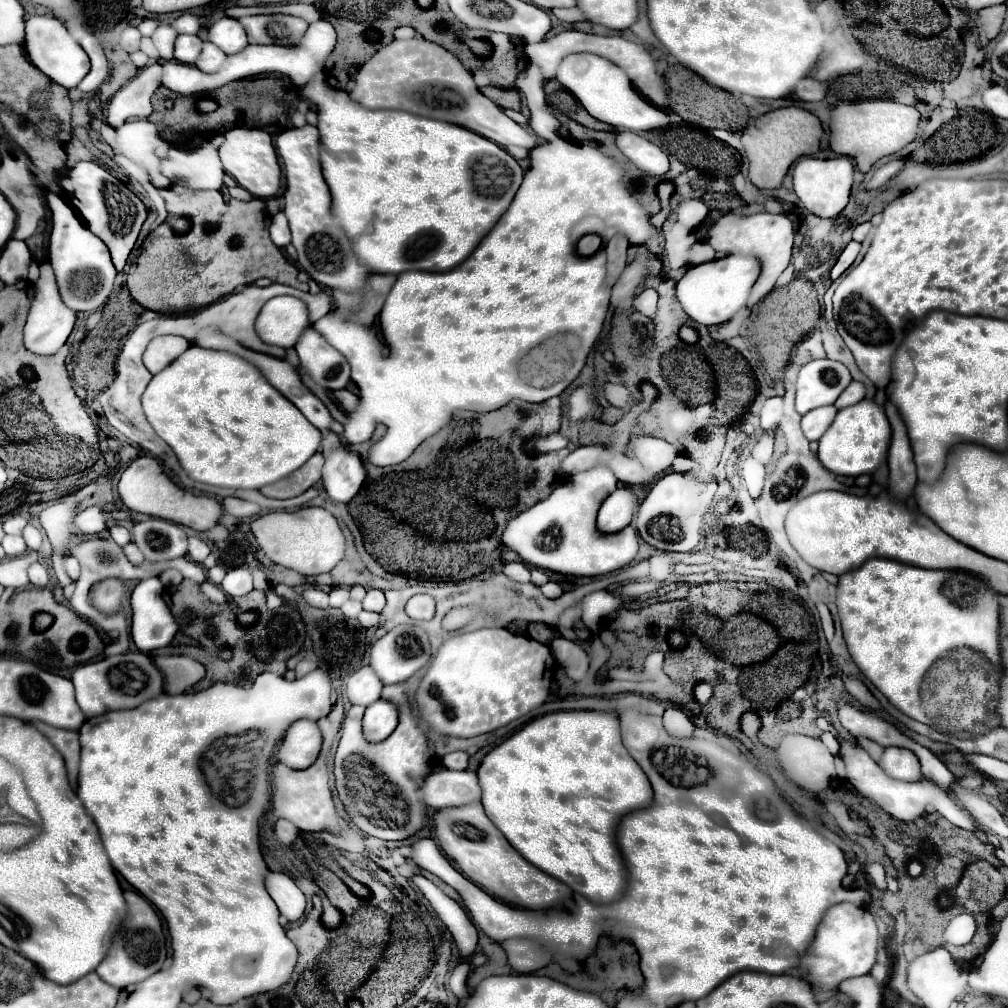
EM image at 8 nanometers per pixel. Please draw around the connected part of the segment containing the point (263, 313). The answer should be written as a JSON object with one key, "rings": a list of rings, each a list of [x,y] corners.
{"rings":[[[276,296],[264,304],[256,320],[256,332],[266,344],[292,348],[310,326],[308,306],[294,296]]]}

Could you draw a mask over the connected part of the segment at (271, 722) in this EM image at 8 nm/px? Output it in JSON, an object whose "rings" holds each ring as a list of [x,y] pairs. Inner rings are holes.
{"rings":[[[316,668],[310,674],[306,674],[306,678],[298,678],[298,680],[284,680],[282,676],[276,674],[260,674],[256,676],[252,686],[238,686],[232,682],[216,682],[206,690],[200,692],[190,692],[190,694],[178,694],[178,696],[170,696],[170,694],[160,694],[158,698],[152,698],[148,702],[144,702],[142,706],[134,708],[134,710],[116,710],[116,712],[108,712],[102,714],[98,718],[86,720],[84,726],[80,728],[80,744],[82,744],[82,760],[80,760],[80,776],[78,776],[78,798],[82,800],[86,812],[94,818],[106,854],[112,862],[112,866],[128,880],[128,884],[132,884],[146,900],[150,900],[164,916],[166,924],[168,924],[168,932],[172,938],[172,948],[174,948],[174,962],[172,968],[180,970],[180,974],[184,974],[184,978],[192,978],[192,988],[200,986],[202,980],[208,980],[210,974],[220,974],[220,972],[228,972],[232,970],[232,964],[236,958],[240,956],[254,956],[264,948],[264,938],[268,938],[266,934],[272,930],[272,926],[278,924],[278,910],[276,904],[268,898],[268,892],[264,890],[264,874],[268,872],[266,862],[262,858],[260,852],[260,818],[264,816],[266,808],[264,802],[256,804],[256,802],[246,802],[238,808],[230,808],[220,800],[214,800],[214,794],[210,792],[206,778],[200,770],[200,758],[202,754],[208,750],[208,746],[220,738],[220,736],[230,736],[230,734],[244,734],[248,730],[266,730],[276,726],[276,734],[282,734],[290,722],[296,722],[302,716],[320,716],[324,718],[330,710],[332,710],[332,678],[324,668]]]}

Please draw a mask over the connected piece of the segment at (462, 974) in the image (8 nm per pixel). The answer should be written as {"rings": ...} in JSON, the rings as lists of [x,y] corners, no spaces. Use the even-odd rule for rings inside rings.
{"rings":[[[456,966],[454,972],[450,974],[450,990],[454,992],[454,996],[458,1000],[466,1000],[468,998],[468,988],[466,988],[466,978],[468,978],[470,968],[460,968]]]}

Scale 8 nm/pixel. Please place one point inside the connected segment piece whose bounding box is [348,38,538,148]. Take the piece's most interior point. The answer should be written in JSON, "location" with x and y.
{"location":[418,76]}

